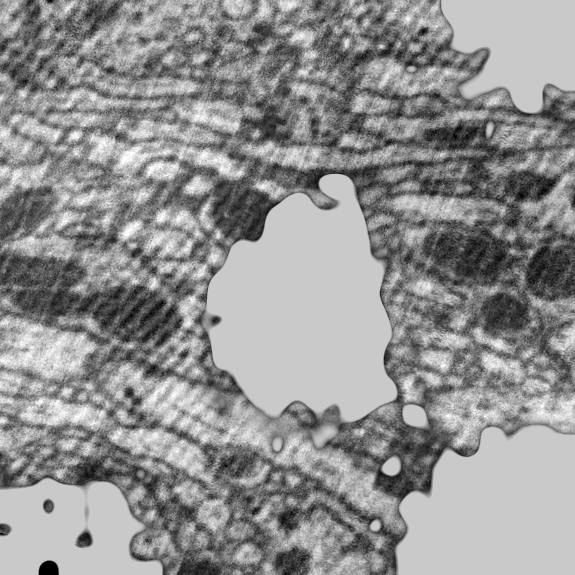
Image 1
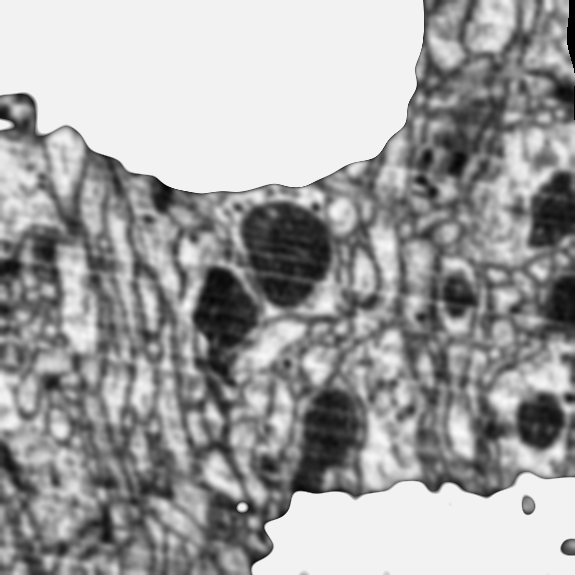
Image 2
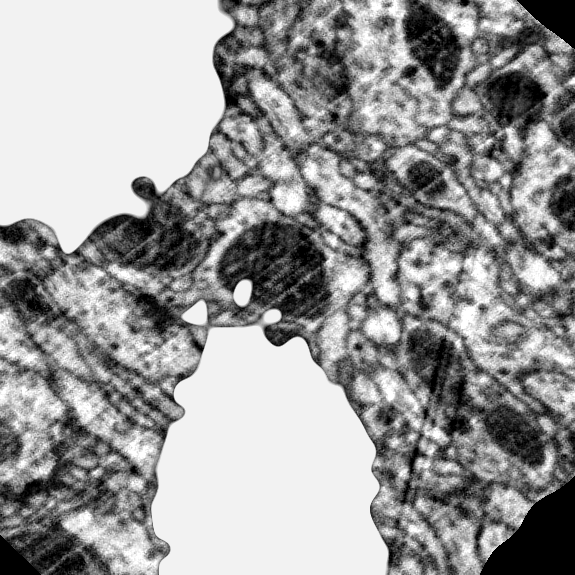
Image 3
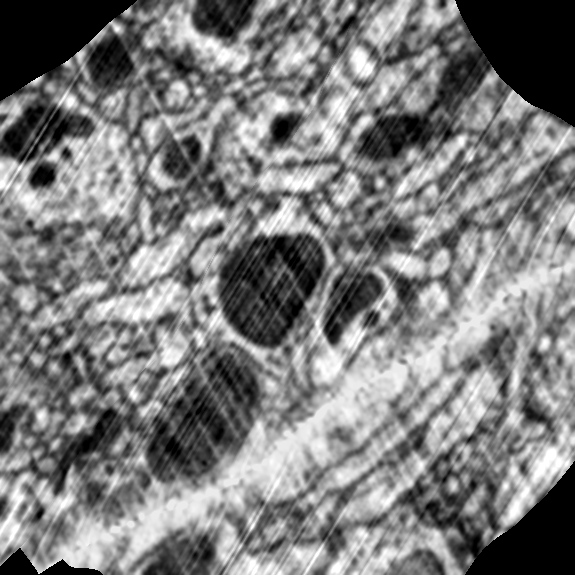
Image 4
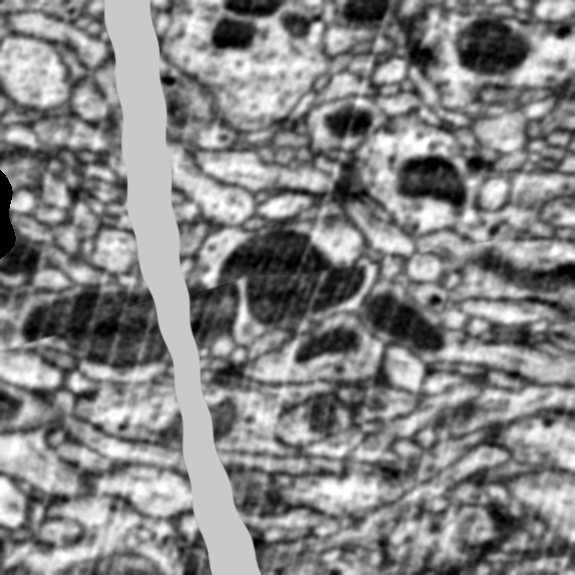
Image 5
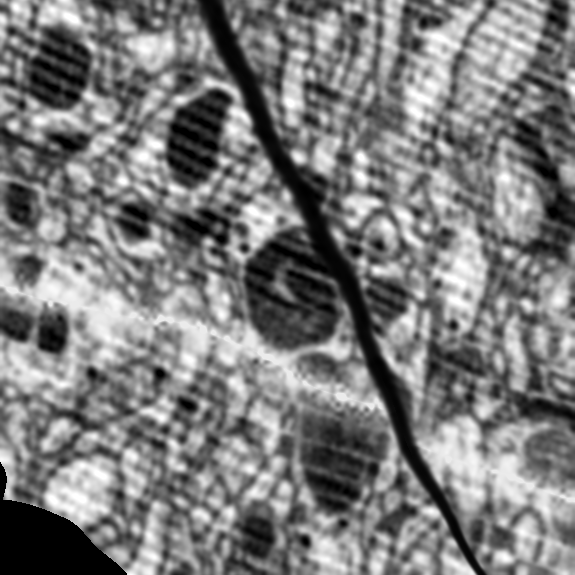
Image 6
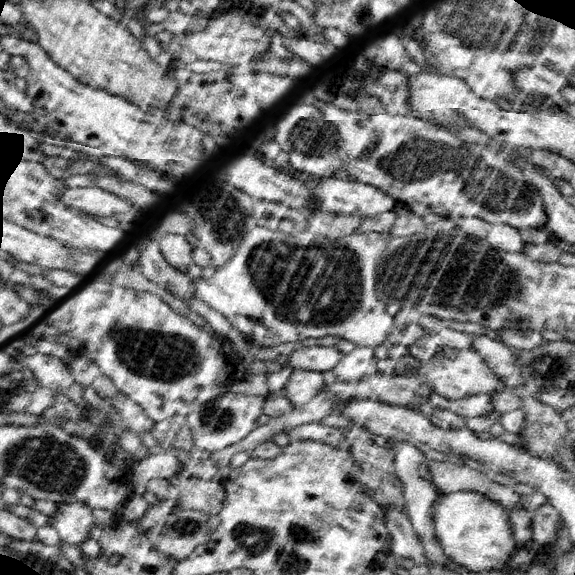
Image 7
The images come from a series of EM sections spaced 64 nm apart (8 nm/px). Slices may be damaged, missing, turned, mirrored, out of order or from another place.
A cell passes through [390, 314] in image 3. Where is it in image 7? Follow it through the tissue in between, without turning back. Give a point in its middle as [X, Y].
[178, 254]

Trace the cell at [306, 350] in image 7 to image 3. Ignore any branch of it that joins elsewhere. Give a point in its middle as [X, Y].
[344, 223]

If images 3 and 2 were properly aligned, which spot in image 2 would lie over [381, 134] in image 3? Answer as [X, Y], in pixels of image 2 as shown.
[455, 234]

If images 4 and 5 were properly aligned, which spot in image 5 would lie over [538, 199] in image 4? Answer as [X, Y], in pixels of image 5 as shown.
[552, 409]

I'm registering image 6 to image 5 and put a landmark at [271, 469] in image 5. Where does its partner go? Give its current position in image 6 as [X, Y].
[437, 357]

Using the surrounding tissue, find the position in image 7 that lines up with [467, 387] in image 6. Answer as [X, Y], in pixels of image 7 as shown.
[371, 69]

